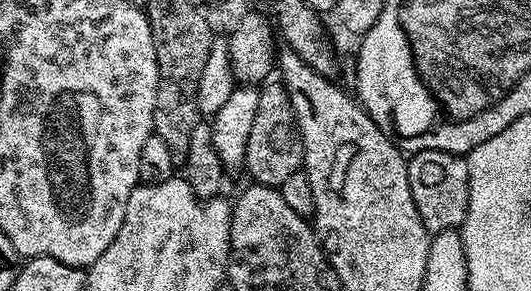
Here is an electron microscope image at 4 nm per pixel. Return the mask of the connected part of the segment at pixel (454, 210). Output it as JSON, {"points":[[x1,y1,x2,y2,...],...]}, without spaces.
{"points":[[427,149,409,158,407,178,419,218,429,234,455,230,463,224,469,203,468,163,463,156]]}

